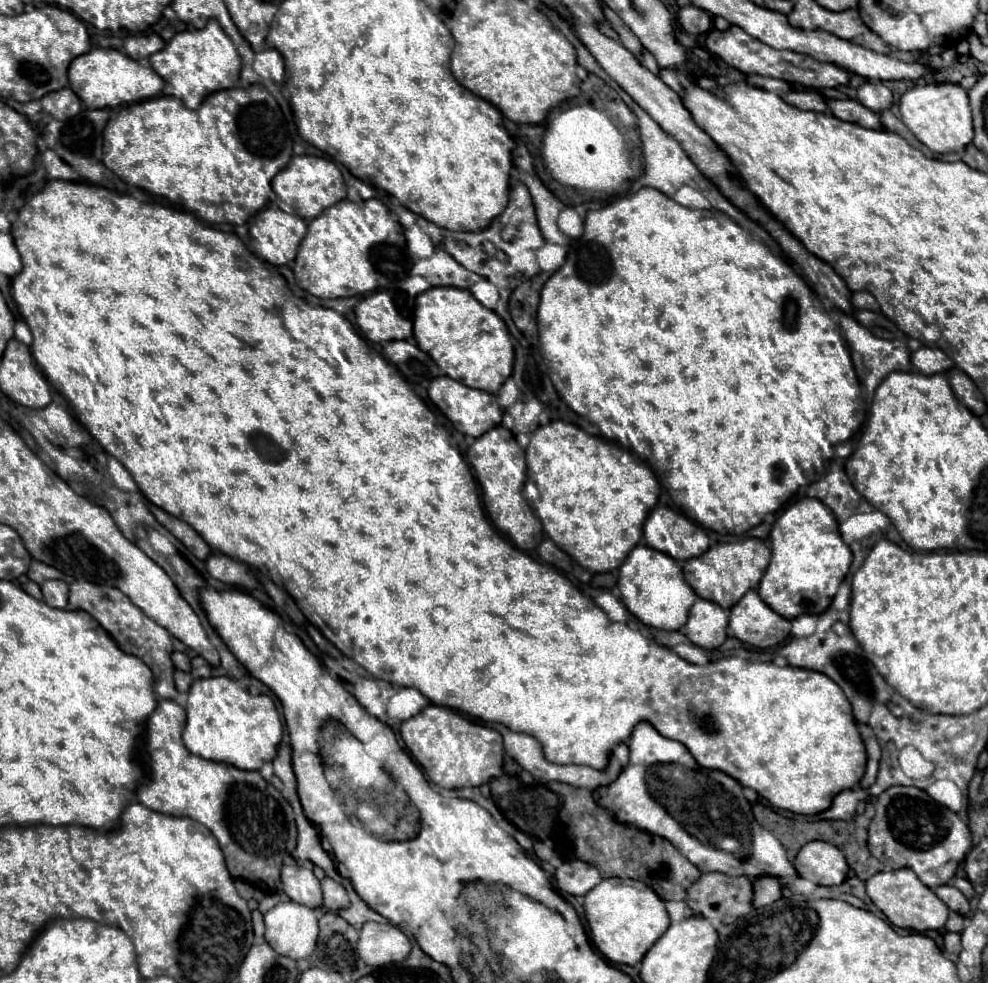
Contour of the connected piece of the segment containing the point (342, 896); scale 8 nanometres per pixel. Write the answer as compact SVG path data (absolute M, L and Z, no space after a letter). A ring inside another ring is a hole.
M327 876L321 880L321 892L323 892L323 906L331 912L345 908L347 902L349 902L347 892Z

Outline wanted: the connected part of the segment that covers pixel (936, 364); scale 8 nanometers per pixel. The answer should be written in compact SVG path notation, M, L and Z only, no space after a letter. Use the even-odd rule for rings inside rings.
M921 346L917 352L911 356L911 364L915 372L921 374L935 374L935 372L945 372L947 370L947 360L949 356L935 346Z

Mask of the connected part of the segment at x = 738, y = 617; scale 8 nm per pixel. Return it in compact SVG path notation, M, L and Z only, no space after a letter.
M751 590L731 608L728 633L757 648L771 648L791 636L791 622L775 614L759 594Z

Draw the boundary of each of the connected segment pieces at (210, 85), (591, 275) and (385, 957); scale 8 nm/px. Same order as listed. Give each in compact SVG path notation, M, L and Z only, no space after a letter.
M209 20L201 30L187 30L175 34L167 46L149 58L151 68L171 86L175 98L179 98L189 110L197 110L199 104L213 92L235 88L241 72L241 56L233 48L227 34L217 20Z
M643 186L631 196L617 198L599 210L587 212L583 236L571 240L563 268L559 268L541 290L537 308L539 342L551 370L549 378L571 410L597 426L604 438L619 442L645 460L649 458L647 442L651 446L655 440L661 440L669 446L669 454L665 460L665 476L663 470L655 470L655 474L675 506L706 529L721 535L740 536L761 524L761 516L781 510L801 486L815 482L823 472L825 460L833 458L835 444L845 442L866 418L865 410L855 406L861 384L851 354L845 348L839 328L824 309L816 306L817 300L811 300L811 295L814 295L811 288L783 262L783 258L773 254L771 248L749 230L719 212L685 208L663 192Z
M367 922L359 930L357 954L372 967L403 962L409 956L409 942L389 922Z

